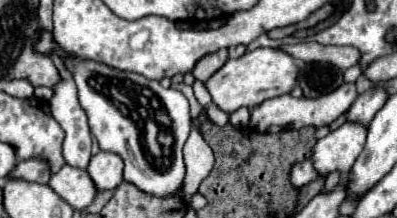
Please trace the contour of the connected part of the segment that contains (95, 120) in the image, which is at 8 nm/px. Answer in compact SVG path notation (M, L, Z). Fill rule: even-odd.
M47 31L41 33L35 49L45 51L47 55L51 55L53 49L59 53L63 65L75 77L81 107L89 117L89 129L99 141L99 147L125 159L125 181L143 187L143 191L149 191L151 195L173 195L173 191L183 185L185 163L181 149L191 131L191 115L189 103L181 91L173 87L165 89L159 85L159 81L149 81L137 73L117 71L105 67L103 63L65 57L61 47L53 43L51 33Z

